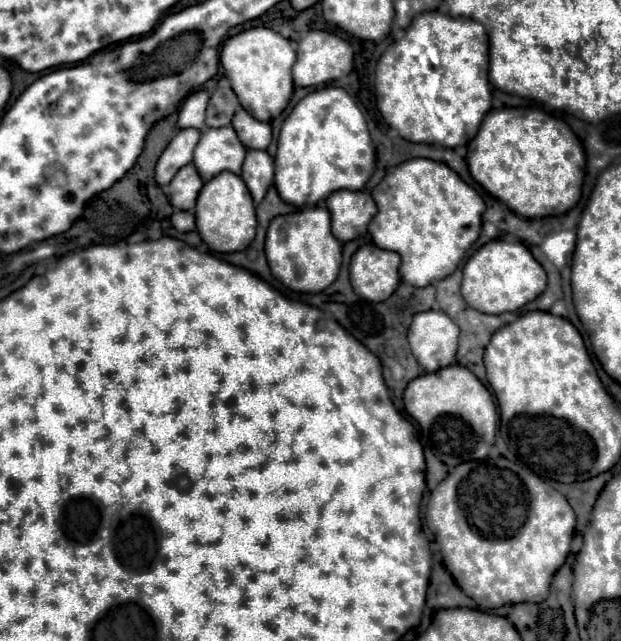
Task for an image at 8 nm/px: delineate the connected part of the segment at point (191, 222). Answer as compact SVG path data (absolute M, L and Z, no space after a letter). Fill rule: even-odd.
M175 212L171 216L171 222L173 222L173 228L179 230L179 232L191 232L195 230L195 216L193 212Z

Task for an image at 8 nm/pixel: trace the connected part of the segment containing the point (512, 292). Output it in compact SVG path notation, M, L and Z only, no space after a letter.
M491 240L481 246L463 268L461 294L465 302L487 314L515 312L529 300L535 300L547 286L547 274L543 266L533 258L533 254L519 242Z

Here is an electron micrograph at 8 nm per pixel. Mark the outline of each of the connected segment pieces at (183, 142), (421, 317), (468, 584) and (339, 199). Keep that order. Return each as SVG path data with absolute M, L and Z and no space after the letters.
M183 128L179 134L169 142L165 152L159 156L157 166L155 166L155 180L159 186L165 186L173 180L175 172L189 164L193 160L193 150L195 144L199 142L201 130L197 128Z
M441 310L417 312L407 334L415 360L427 372L435 372L456 362L457 338L457 324Z
M503 456L469 460L455 466L431 492L425 522L435 534L445 568L451 572L459 588L481 608L545 600L551 578L571 552L570 544L576 533L575 512L567 498L551 490L543 480L539 480L539 476L527 472L527 468L509 462Z
M367 190L333 192L327 198L327 208L331 212L331 230L341 242L365 234L369 220L377 214L375 200Z

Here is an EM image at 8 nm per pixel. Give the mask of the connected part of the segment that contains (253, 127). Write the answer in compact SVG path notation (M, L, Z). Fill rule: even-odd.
M239 110L233 116L233 128L245 148L265 150L271 144L271 124L255 120L247 110Z

